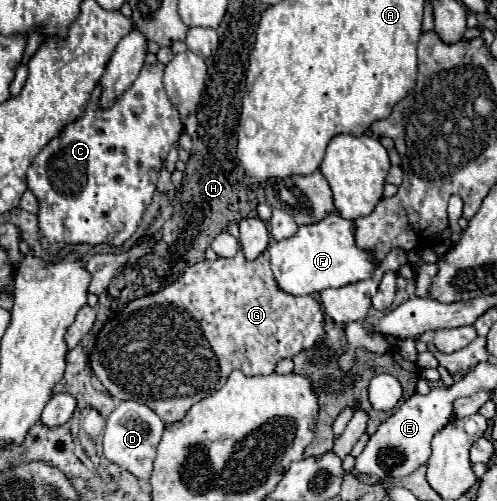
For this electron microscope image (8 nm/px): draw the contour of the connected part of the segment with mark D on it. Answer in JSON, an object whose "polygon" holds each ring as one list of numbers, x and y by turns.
{"polygon":[[122,401,106,421,104,431,104,455,108,461,120,465,140,479,148,479,152,473,152,463,156,457,156,447,164,431,162,419,150,411,146,405,136,401]]}

